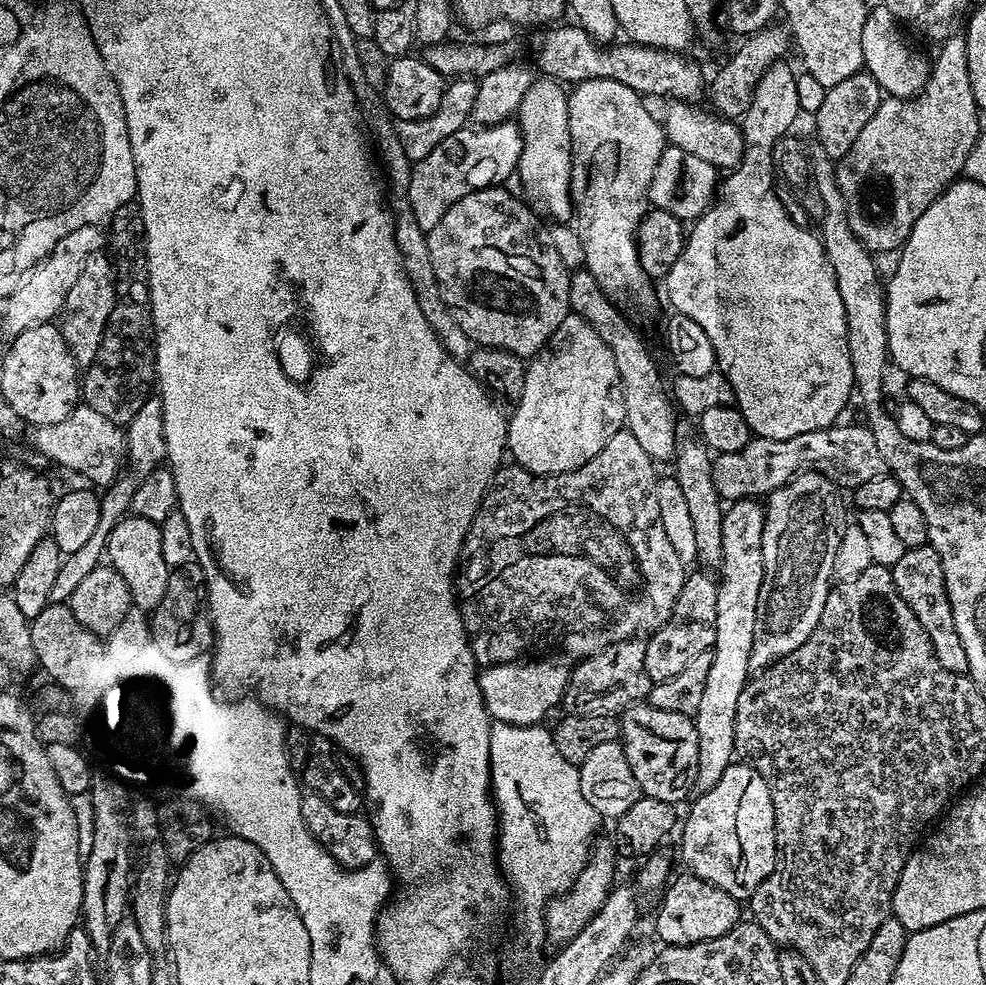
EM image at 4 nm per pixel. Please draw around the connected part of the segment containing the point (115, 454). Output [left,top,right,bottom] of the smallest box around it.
[36,402,128,490]

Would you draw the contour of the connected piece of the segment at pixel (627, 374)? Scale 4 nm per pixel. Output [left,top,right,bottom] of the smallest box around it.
[570,270,678,462]

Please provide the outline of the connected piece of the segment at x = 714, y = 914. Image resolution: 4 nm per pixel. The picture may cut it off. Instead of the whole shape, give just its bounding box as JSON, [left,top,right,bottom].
[656,874,741,946]

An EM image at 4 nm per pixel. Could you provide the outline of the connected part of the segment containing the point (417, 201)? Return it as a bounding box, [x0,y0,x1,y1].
[410,122,524,232]

